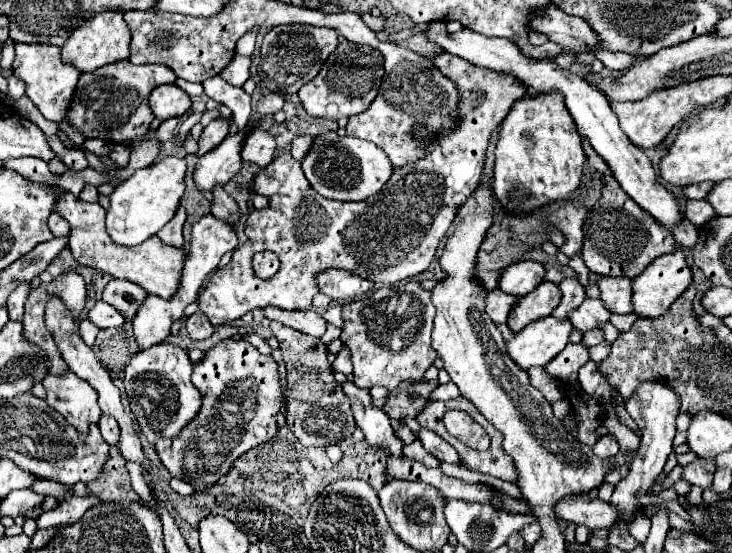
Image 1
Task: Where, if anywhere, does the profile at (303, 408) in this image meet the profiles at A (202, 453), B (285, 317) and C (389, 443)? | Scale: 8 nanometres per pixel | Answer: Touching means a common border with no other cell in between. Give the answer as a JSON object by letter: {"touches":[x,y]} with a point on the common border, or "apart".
{"A":{"touches":[285,402]},"B":{"touches":[296,330]},"C":{"touches":[350,408]}}

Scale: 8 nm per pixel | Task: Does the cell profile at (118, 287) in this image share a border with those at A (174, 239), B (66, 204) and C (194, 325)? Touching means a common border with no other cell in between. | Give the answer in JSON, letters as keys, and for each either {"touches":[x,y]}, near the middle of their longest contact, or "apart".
{"A":"apart","B":{"touches":[133,282]},"C":"apart"}

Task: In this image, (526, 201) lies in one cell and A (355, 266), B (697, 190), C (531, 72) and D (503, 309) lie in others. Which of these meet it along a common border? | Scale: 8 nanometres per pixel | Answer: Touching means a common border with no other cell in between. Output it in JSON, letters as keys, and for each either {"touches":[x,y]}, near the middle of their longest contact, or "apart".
{"A":{"touches":[512,105]},"B":"apart","C":{"touches":[565,106]},"D":"apart"}

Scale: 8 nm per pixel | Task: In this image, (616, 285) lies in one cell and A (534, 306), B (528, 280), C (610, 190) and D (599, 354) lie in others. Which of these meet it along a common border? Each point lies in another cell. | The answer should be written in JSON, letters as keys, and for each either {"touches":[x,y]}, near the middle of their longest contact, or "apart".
{"A":"apart","B":"apart","C":{"touches":[615,277]},"D":"apart"}

